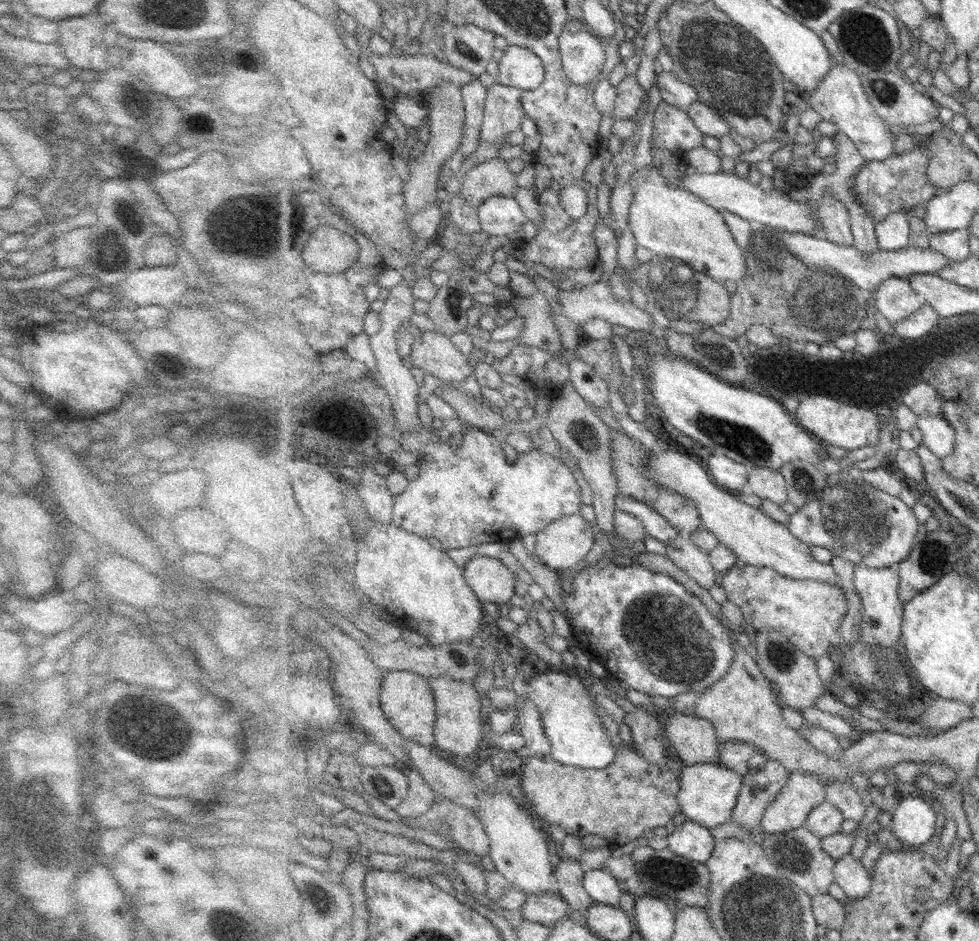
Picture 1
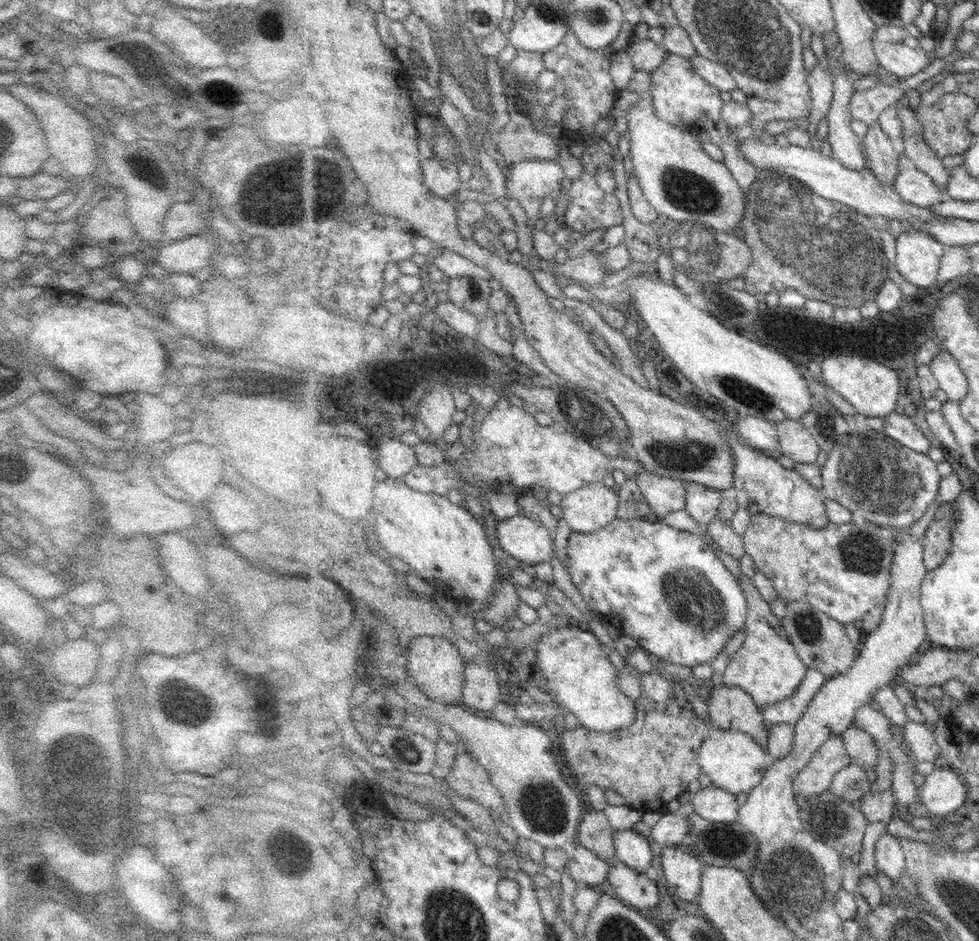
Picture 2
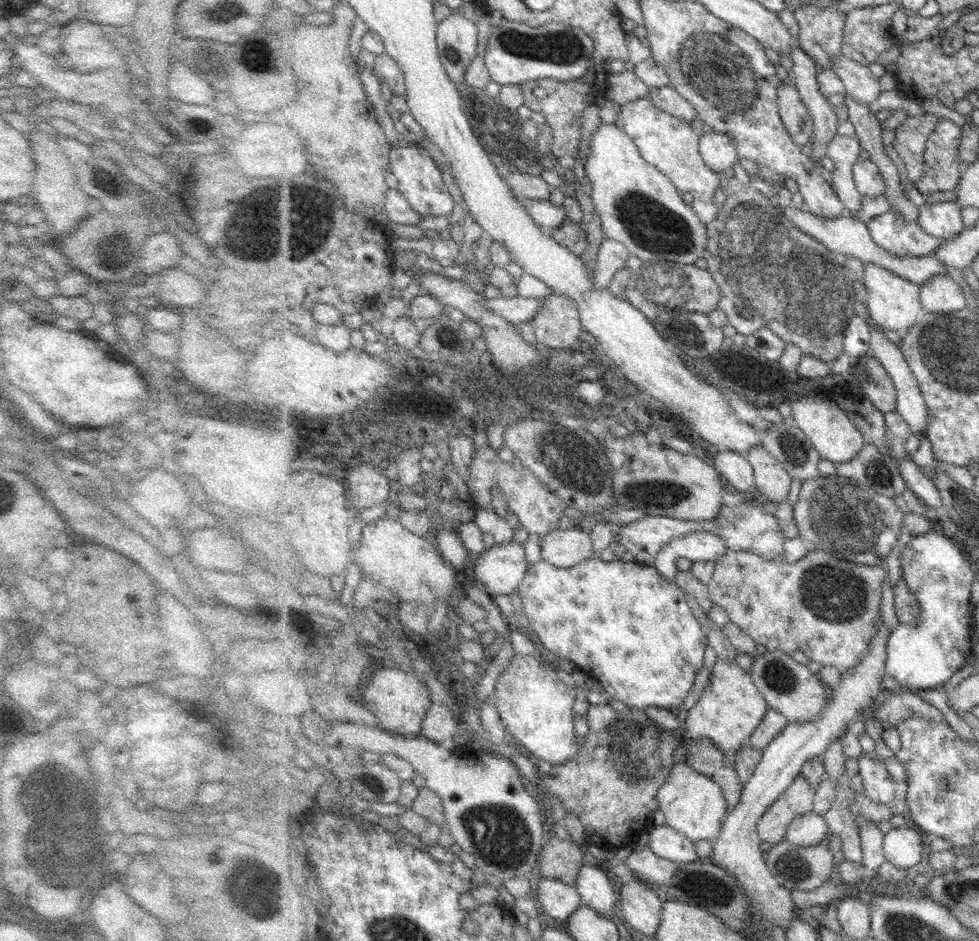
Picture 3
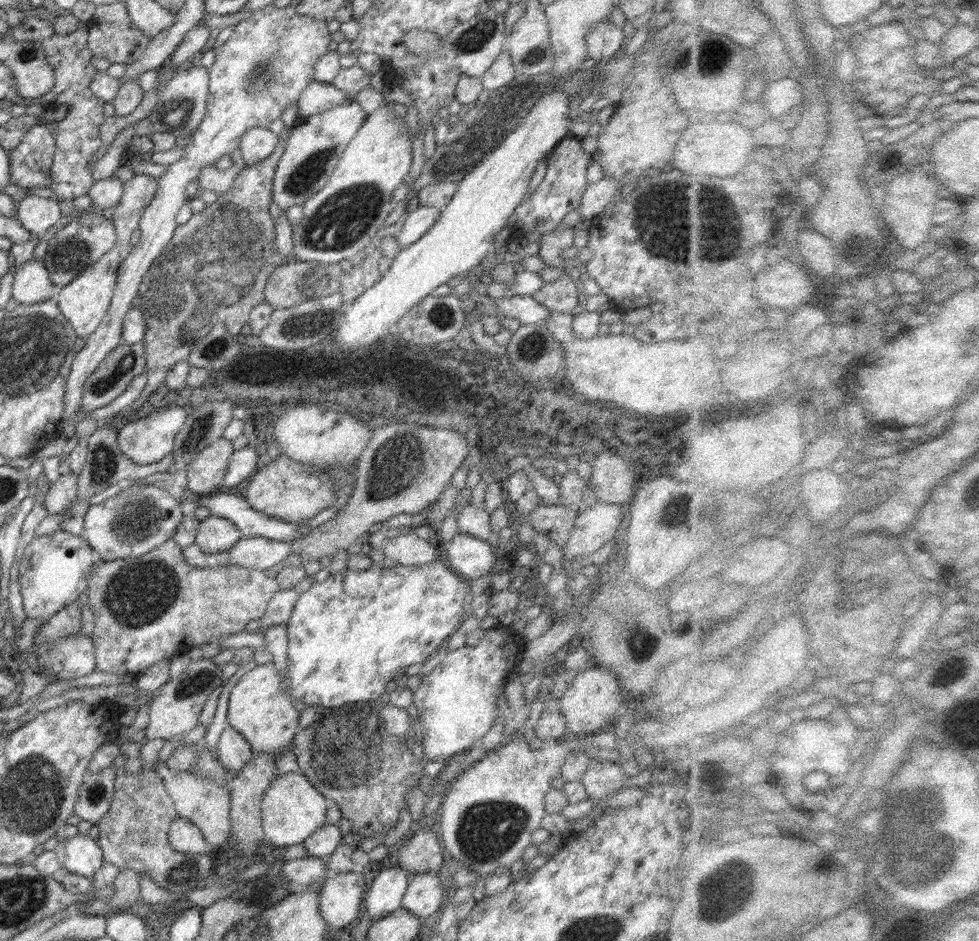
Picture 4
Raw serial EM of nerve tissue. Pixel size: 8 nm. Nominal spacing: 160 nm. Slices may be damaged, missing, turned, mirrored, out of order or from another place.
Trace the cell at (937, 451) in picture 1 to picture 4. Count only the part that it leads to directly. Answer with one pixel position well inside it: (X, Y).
(260, 70)

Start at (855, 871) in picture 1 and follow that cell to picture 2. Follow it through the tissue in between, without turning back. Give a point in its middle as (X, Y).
(890, 855)

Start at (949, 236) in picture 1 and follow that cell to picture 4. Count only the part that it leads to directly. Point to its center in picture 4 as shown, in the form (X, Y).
(35, 214)

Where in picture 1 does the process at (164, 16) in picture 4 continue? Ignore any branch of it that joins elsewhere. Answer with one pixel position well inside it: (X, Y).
(841, 100)

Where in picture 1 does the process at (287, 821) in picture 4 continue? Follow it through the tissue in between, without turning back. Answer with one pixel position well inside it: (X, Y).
(708, 793)

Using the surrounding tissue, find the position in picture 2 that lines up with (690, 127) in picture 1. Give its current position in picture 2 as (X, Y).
(712, 88)

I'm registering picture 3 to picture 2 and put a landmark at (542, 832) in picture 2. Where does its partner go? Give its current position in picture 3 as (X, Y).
(508, 868)

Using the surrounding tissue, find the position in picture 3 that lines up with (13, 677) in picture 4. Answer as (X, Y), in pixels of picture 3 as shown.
(965, 677)

